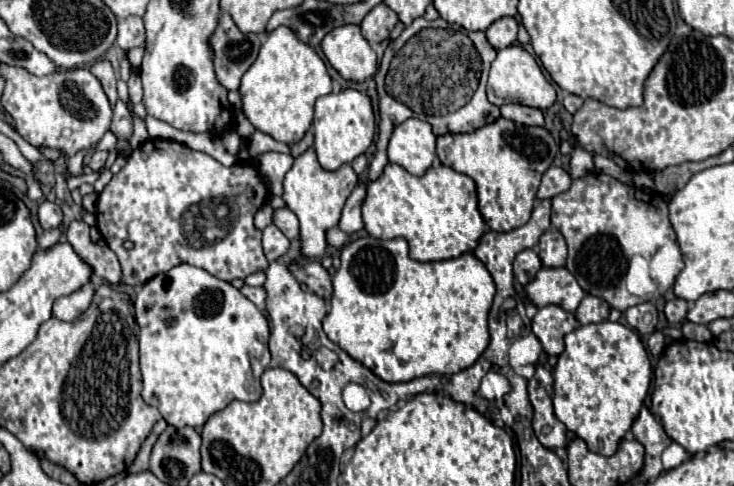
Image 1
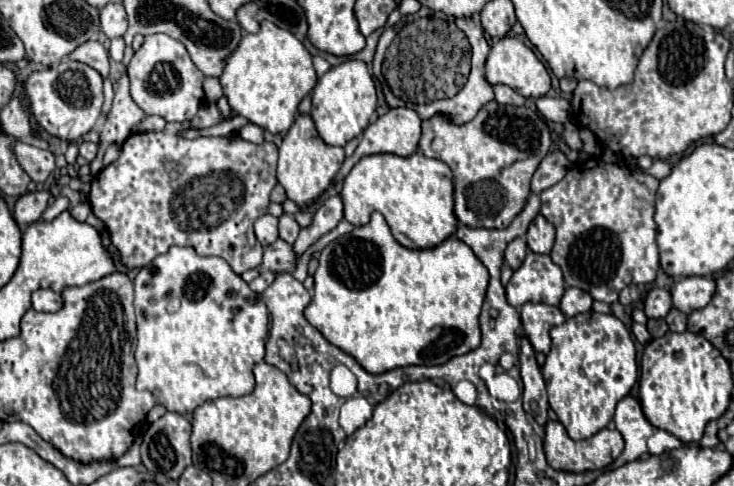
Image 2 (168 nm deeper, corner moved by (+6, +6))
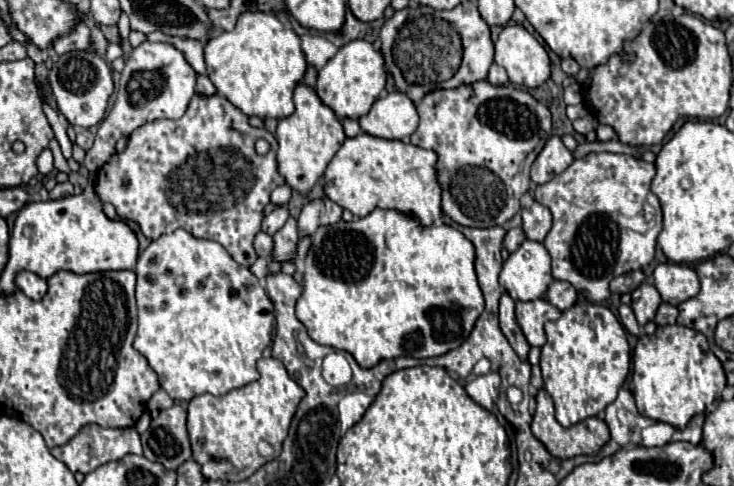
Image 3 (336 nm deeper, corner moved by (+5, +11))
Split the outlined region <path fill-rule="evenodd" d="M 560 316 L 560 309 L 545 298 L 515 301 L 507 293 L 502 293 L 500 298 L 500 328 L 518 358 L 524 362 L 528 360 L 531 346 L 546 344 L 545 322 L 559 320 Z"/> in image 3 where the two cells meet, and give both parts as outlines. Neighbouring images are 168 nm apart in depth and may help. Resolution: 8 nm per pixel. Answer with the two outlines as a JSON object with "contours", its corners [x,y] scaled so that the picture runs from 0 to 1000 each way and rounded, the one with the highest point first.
{"contours":[[[[684,603],[680,621],[680,660],[685,691],[689,691],[692,704],[706,737],[714,745],[719,741],[719,724],[723,710],[717,702],[717,693],[706,669],[702,644],[702,617],[696,617],[691,603]]],[[[743,613],[725,619],[702,619],[702,644],[708,677],[725,714],[737,714],[744,708],[743,663],[762,658],[764,650],[763,636]]]]}

